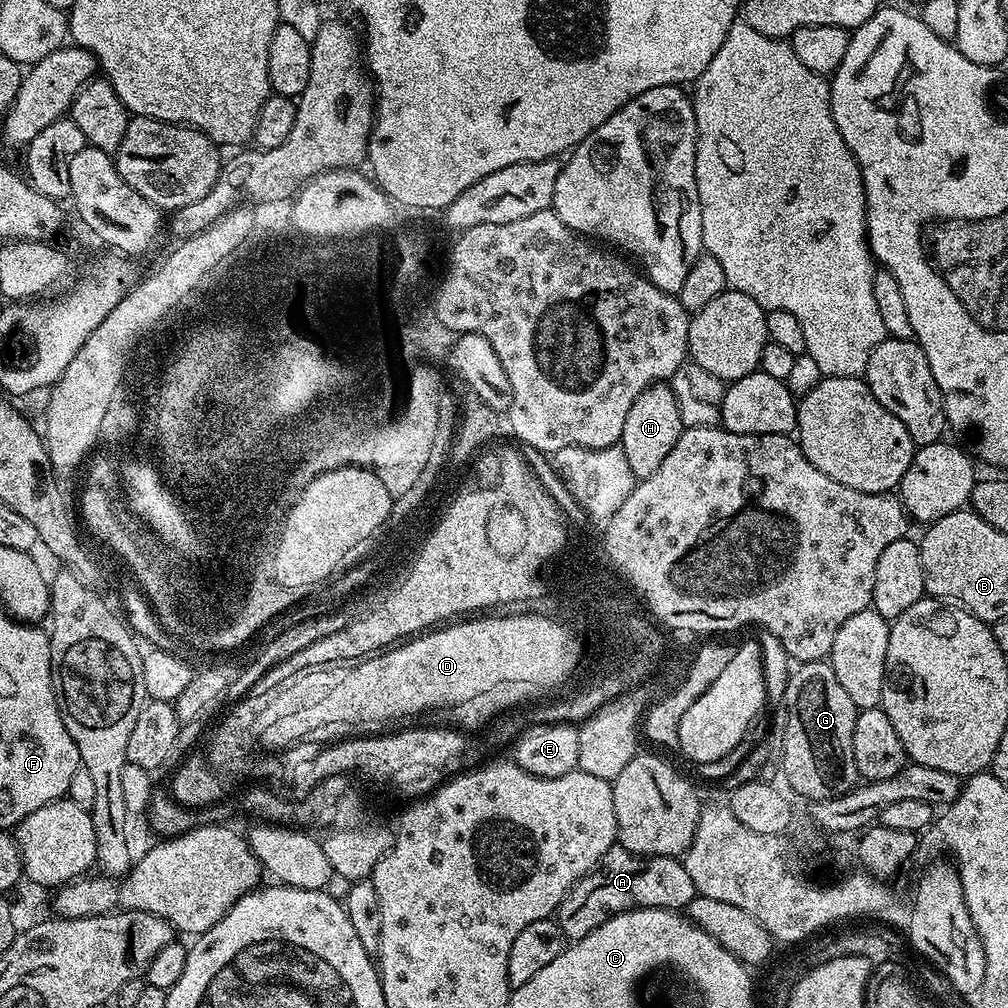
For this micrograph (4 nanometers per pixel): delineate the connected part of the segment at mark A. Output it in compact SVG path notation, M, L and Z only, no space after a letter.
M613 846L606 850L599 864L566 893L554 916L564 932L565 941L586 938L602 922L631 908L687 909L697 895L690 874L686 874L683 859L675 856L635 856L630 850Z

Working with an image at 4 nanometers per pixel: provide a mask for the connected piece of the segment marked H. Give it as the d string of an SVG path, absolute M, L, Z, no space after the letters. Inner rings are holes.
M661 382L642 390L642 394L634 398L630 414L626 414L626 426L622 426L618 446L626 454L626 462L630 462L630 470L637 478L654 474L654 470L662 466L662 458L670 454L674 442L678 442L680 433L686 427L686 421L680 417L680 404L668 387L667 383Z

